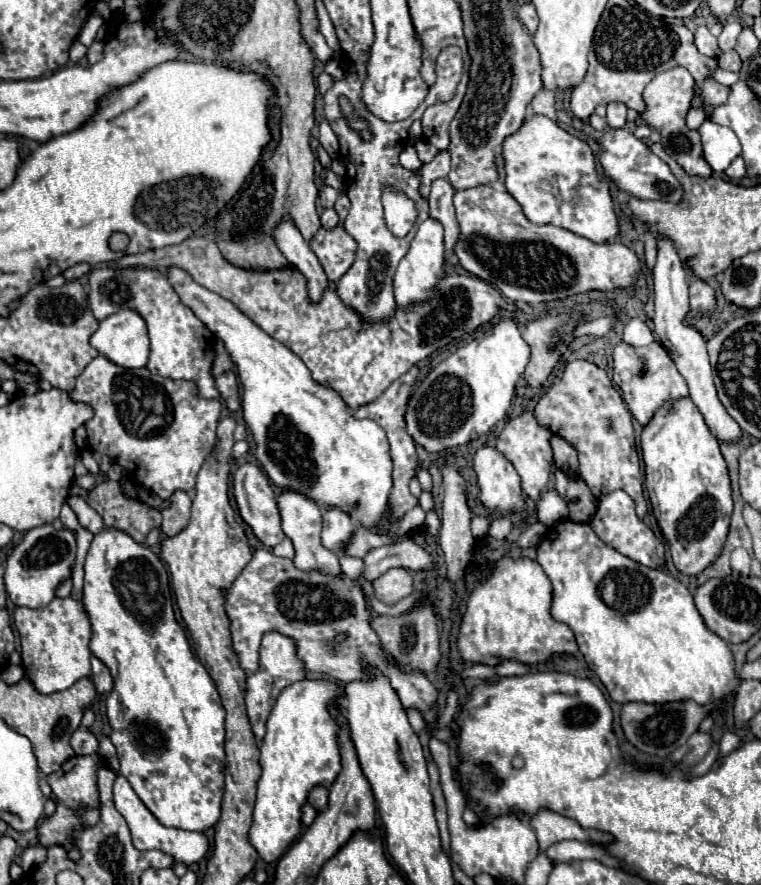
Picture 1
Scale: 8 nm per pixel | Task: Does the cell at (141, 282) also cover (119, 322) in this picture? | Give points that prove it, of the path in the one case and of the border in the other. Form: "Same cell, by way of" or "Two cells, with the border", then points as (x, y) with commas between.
Two cells, with the border (99, 322), (114, 313), (120, 312), (122, 309), (135, 309), (140, 313), (148, 326), (149, 359), (146, 367)

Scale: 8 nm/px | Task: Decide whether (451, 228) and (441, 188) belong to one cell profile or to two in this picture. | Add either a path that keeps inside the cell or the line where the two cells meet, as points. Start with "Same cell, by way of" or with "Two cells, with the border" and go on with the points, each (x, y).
Same cell, by way of (450, 221), (449, 192)

